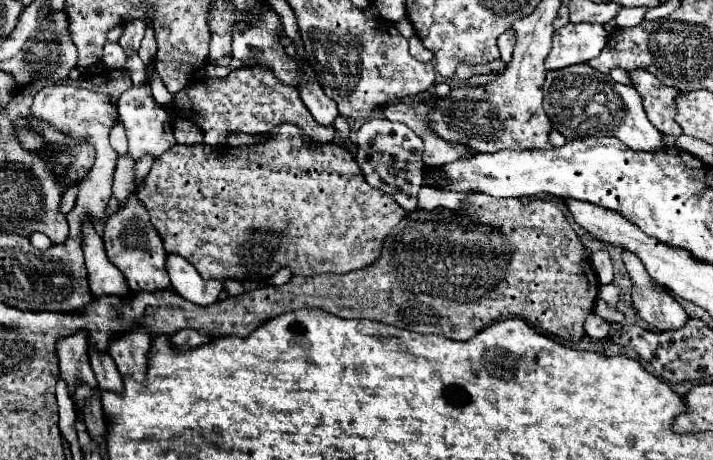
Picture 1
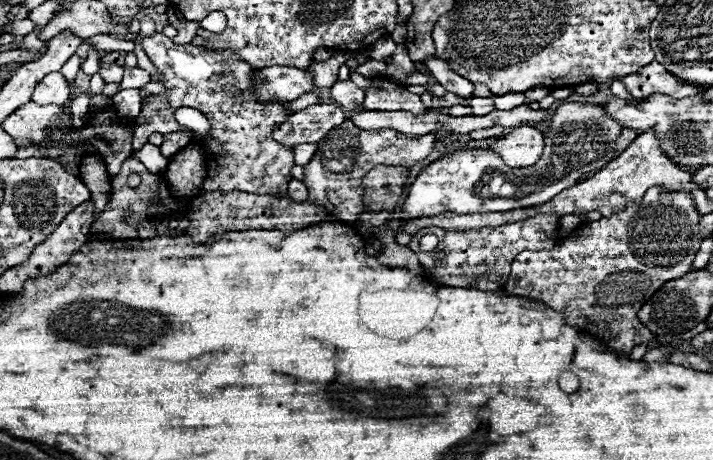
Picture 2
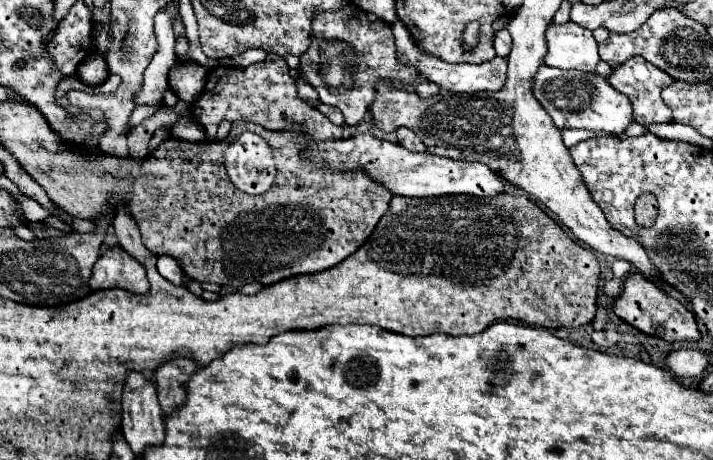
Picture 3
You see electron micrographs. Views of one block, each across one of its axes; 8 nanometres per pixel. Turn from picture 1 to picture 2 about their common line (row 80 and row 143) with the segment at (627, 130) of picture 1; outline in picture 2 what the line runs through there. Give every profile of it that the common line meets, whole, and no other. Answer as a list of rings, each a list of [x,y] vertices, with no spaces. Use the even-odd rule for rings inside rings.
[[[566,102],[554,112],[546,128],[544,152],[534,166],[514,170],[508,168],[494,152],[462,146],[422,168],[422,172],[408,186],[402,212],[410,216],[438,216],[444,212],[484,214],[542,206],[556,198],[562,190],[576,186],[610,164],[610,160],[616,158],[614,142],[620,138],[620,134],[622,124],[606,114],[602,106]]]

